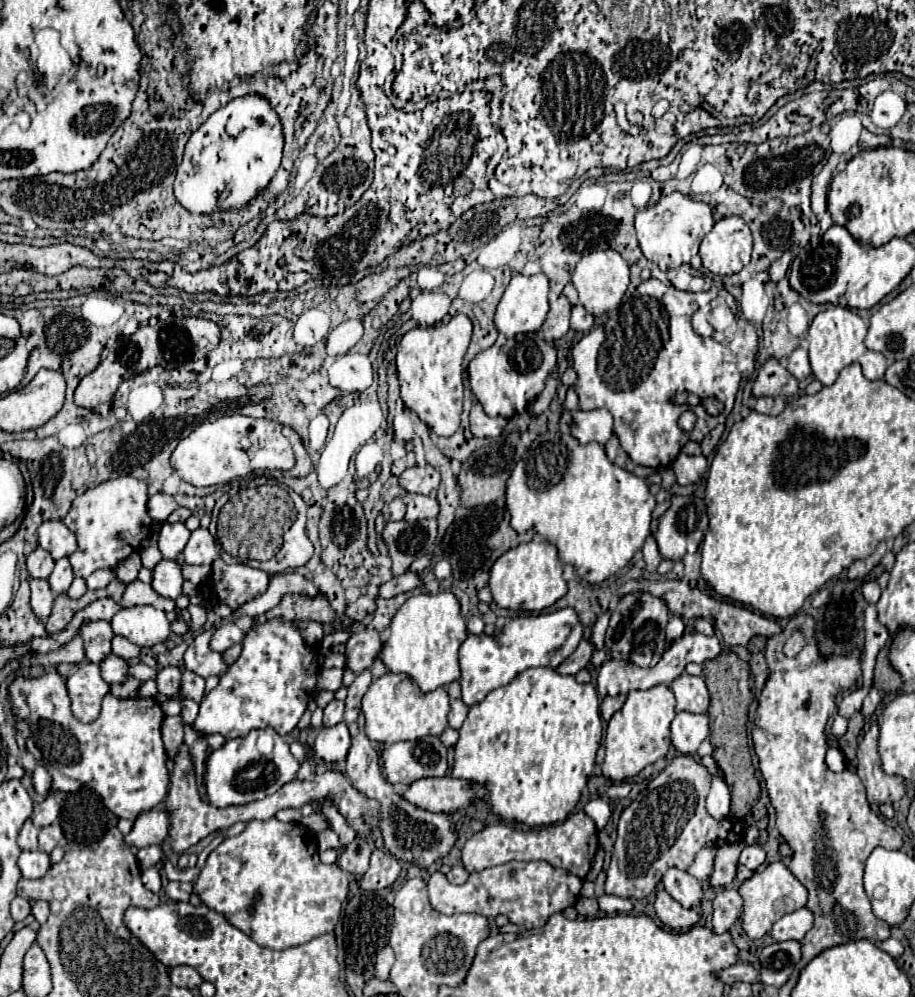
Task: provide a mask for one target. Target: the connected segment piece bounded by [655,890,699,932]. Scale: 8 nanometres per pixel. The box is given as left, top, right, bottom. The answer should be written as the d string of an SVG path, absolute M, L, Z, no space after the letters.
M665 890L657 892L655 912L657 912L657 918L673 932L689 930L699 924L699 914L695 910L683 910Z

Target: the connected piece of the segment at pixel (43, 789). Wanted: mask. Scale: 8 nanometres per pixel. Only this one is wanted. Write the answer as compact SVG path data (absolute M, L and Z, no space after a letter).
M37 766L35 772L33 772L33 786L35 786L35 792L41 794L41 796L47 796L51 792L51 776L49 772L43 768L43 766Z

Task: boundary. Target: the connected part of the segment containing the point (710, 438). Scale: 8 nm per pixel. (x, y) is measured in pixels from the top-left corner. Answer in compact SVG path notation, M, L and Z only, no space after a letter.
M719 424L719 426L715 426L715 428L703 438L703 442L701 442L701 452L703 452L705 458L709 458L709 456L715 452L715 448L717 448L721 436L723 436L723 430L725 430L725 424Z

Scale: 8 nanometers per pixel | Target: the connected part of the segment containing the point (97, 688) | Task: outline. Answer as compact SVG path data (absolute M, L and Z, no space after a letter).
M87 664L67 678L73 714L81 722L93 722L99 716L101 700L109 692L109 684L101 678L97 664Z

